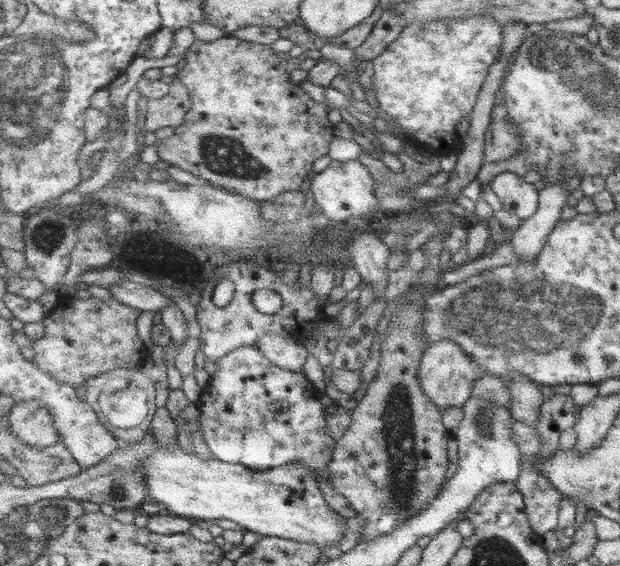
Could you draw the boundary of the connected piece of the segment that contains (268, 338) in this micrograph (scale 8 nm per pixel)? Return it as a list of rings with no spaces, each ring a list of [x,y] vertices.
[[[267,332],[260,340],[258,348],[266,358],[286,370],[303,372],[304,364],[311,354],[298,340],[286,338],[275,332]]]

